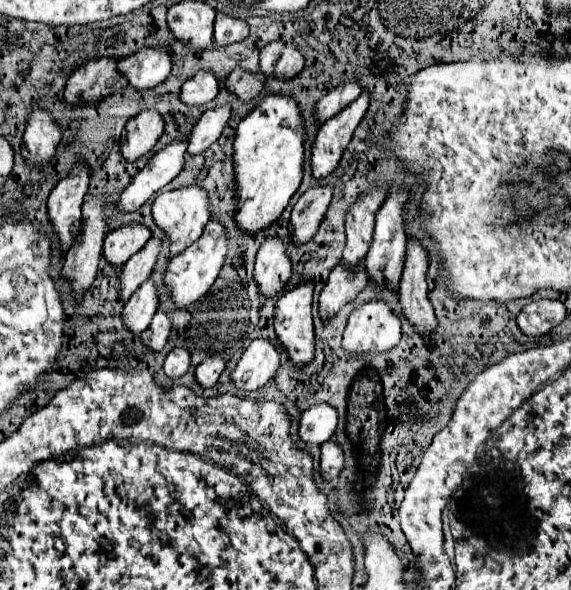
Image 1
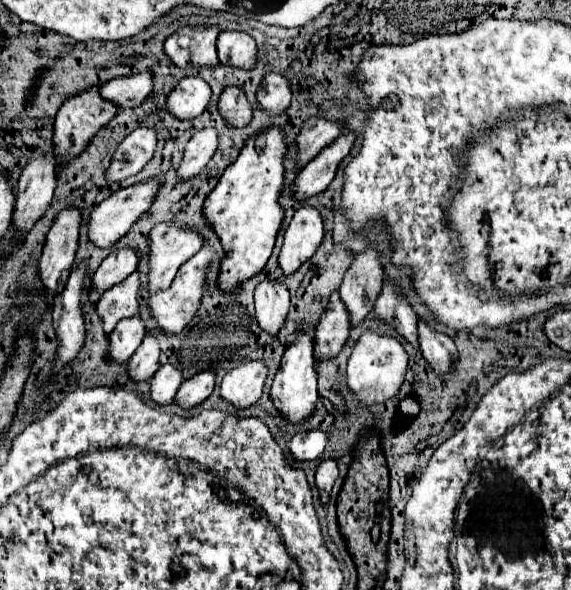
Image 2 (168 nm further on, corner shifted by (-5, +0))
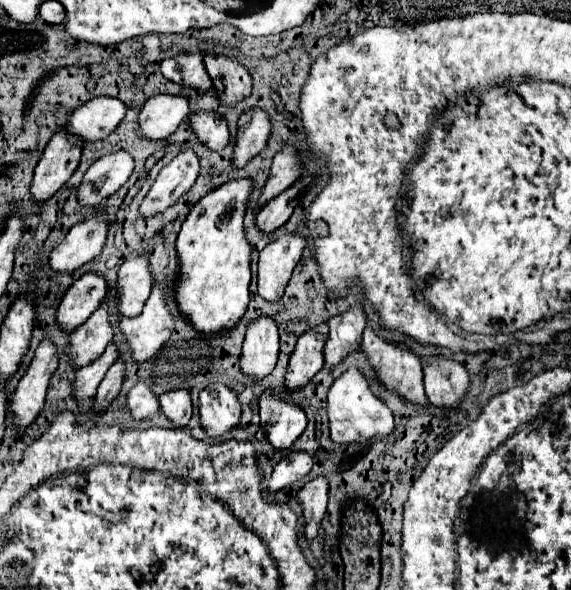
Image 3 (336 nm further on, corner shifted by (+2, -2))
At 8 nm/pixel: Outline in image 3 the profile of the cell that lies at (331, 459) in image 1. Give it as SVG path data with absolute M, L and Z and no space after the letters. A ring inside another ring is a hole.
M315 478L297 492L297 498L303 504L307 540L313 540L317 536L319 522L327 508L327 492L329 492L329 486L327 486L325 478Z

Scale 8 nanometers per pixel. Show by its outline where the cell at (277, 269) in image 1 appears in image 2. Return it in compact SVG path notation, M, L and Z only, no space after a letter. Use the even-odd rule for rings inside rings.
M274 278L262 280L256 286L254 302L256 302L256 318L258 318L260 328L276 336L290 308L290 292L286 284Z

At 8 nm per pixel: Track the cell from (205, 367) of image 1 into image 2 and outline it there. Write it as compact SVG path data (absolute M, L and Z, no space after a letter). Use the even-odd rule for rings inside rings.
M212 370L198 372L196 376L192 376L190 380L186 380L180 386L174 402L180 404L182 408L192 408L192 406L204 402L212 394L214 384L216 384L216 372L212 372Z

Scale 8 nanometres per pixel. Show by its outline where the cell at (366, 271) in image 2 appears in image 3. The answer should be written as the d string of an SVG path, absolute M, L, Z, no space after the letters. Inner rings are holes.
M359 306L333 316L329 320L329 338L325 342L325 366L337 366L345 356L361 346L361 334L365 330L365 312Z

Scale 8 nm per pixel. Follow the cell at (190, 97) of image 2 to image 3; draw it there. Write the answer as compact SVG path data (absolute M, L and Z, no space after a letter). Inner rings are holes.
M157 94L149 98L139 112L139 134L145 140L165 140L185 118L189 118L187 98Z

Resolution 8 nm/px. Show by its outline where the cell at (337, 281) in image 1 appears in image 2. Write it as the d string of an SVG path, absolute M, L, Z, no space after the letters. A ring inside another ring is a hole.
M332 294L314 334L314 348L316 358L332 358L340 352L350 332L350 314L344 302L340 302L340 294Z

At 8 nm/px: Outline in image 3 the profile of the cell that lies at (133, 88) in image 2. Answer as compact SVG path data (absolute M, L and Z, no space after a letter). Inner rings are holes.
M97 96L87 104L79 106L71 114L65 128L69 128L73 136L81 136L81 140L89 144L109 136L109 132L113 132L119 126L123 116L125 116L125 104L121 100L109 96Z

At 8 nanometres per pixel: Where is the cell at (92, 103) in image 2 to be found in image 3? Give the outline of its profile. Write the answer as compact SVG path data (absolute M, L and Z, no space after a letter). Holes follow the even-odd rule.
M61 128L47 144L31 182L31 198L45 202L75 172L81 158L81 142Z

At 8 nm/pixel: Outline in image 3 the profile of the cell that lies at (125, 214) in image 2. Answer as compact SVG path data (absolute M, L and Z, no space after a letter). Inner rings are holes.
M97 212L97 216L91 216L85 222L75 224L67 232L65 240L57 244L47 256L49 268L59 274L73 274L85 262L101 254L105 236L107 236L107 224L103 212Z

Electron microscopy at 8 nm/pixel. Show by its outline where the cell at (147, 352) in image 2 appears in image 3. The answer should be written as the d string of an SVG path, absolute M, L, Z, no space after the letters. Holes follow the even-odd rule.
M117 360L109 372L105 374L105 378L101 380L99 388L97 388L97 396L93 400L93 410L95 412L105 412L107 406L111 404L111 400L119 394L121 390L121 384L123 384L123 370L125 370L125 364L121 360Z

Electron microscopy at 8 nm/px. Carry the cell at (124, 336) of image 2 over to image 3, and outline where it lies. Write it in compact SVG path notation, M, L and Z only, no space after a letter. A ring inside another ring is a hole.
M109 344L105 348L105 352L89 366L81 368L75 372L75 380L73 380L73 396L77 396L77 404L81 412L87 412L93 404L95 392L99 382L103 380L103 376L107 374L109 366L117 360L117 350L115 344Z

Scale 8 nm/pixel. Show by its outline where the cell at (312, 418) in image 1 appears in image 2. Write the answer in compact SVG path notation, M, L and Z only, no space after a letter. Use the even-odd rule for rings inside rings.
M320 428L296 432L290 440L290 452L294 460L316 460L322 456L328 442L328 434Z

